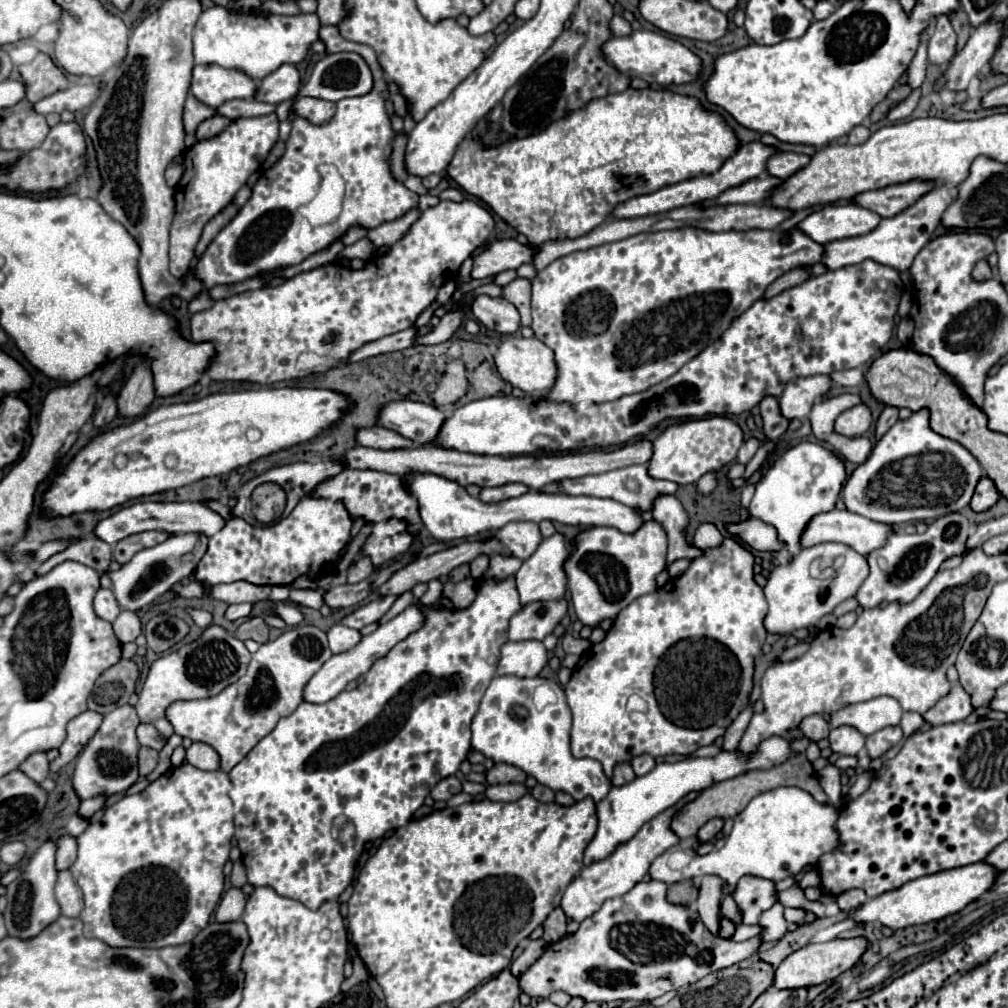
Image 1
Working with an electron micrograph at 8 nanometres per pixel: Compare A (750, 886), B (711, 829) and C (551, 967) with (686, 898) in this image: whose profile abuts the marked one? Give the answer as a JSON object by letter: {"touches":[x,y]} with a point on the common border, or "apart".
{"A":"apart","B":"apart","C":{"touches":[675,903]}}

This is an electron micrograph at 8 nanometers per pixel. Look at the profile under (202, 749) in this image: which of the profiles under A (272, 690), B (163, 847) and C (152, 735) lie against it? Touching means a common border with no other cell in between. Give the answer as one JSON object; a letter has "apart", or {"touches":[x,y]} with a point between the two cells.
{"A":{"touches":[213,748]},"B":{"touches":[200,768]},"C":"apart"}

